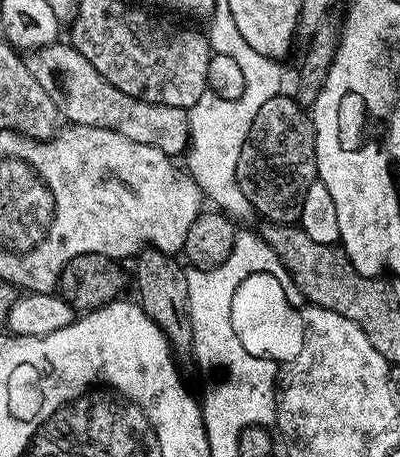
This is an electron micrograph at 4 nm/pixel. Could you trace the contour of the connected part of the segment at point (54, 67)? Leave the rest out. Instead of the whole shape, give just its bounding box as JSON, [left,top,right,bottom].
[24,40,190,156]

